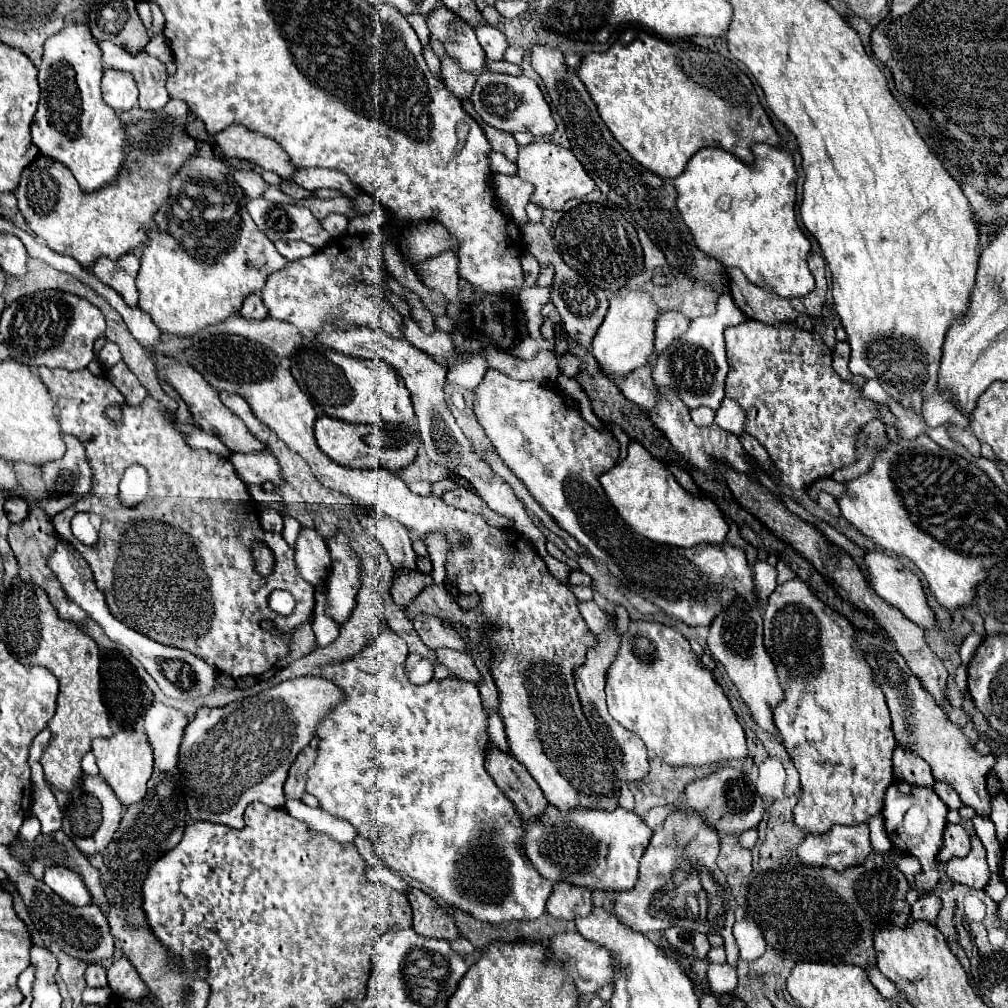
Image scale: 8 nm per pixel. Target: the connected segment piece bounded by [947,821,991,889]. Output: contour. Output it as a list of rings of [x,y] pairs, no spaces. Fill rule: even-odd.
[[[965,821],[965,829],[969,829],[971,835],[971,851],[965,857],[951,857],[947,861],[947,875],[949,879],[969,885],[973,889],[983,889],[991,877],[989,865],[986,859],[986,849],[979,837],[975,835],[973,823]]]

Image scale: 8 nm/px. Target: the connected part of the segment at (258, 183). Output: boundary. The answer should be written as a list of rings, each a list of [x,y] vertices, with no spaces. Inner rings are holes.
[[[245,171],[245,173],[235,173],[235,181],[239,187],[245,189],[247,197],[261,197],[265,193],[265,189],[269,187],[265,183],[265,179],[255,173],[255,171]]]

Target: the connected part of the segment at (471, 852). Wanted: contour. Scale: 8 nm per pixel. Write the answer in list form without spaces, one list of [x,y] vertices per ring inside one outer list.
[[[379,625],[379,629],[375,629],[375,637],[373,641],[359,653],[355,655],[351,661],[345,663],[337,663],[337,665],[325,665],[321,667],[321,675],[329,681],[333,681],[341,691],[343,691],[343,703],[339,703],[319,725],[317,725],[317,759],[311,765],[311,769],[307,771],[307,791],[311,795],[315,795],[321,803],[321,807],[341,819],[347,819],[357,835],[367,837],[373,843],[373,849],[377,851],[377,855],[397,873],[407,875],[411,879],[421,881],[423,885],[427,885],[431,891],[435,891],[447,905],[457,907],[469,915],[473,915],[479,921],[487,921],[493,925],[499,923],[509,923],[513,919],[537,919],[545,913],[545,901],[553,889],[553,883],[543,879],[537,869],[533,869],[531,861],[527,859],[527,855],[523,853],[523,823],[519,819],[517,809],[513,807],[513,803],[505,797],[505,793],[495,785],[495,781],[489,777],[487,769],[485,769],[485,751],[491,745],[491,739],[487,735],[487,713],[483,709],[481,703],[481,695],[479,689],[473,683],[467,683],[463,679],[457,677],[447,677],[447,679],[431,679],[431,683],[425,685],[413,685],[411,681],[407,681],[405,677],[405,659],[407,659],[409,651],[407,651],[407,643],[389,627],[389,625]]]

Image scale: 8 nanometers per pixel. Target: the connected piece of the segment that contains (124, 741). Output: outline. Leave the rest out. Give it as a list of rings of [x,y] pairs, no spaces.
[[[123,727],[113,737],[99,737],[93,741],[93,753],[97,757],[99,773],[103,773],[105,781],[115,789],[115,795],[125,807],[145,797],[147,781],[153,769],[153,753],[143,731],[137,731],[135,727]]]

